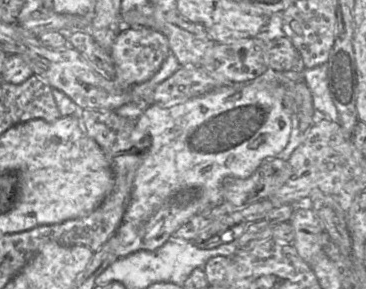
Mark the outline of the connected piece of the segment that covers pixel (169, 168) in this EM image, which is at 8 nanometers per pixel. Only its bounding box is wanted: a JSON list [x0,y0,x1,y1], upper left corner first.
[114,77,304,258]

